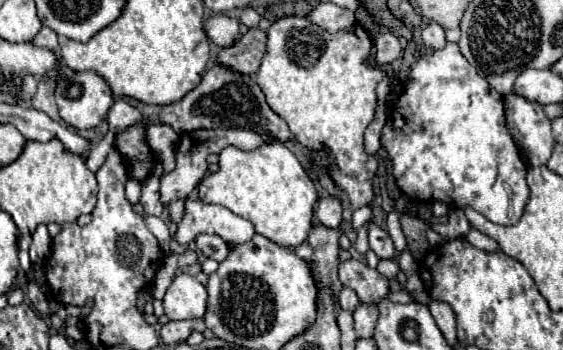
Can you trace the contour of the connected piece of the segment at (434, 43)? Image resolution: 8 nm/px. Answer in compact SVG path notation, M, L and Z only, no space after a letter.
M431 22L431 24L423 30L423 44L425 44L427 48L433 48L433 50L443 48L443 46L445 46L445 30L443 30L439 24Z

